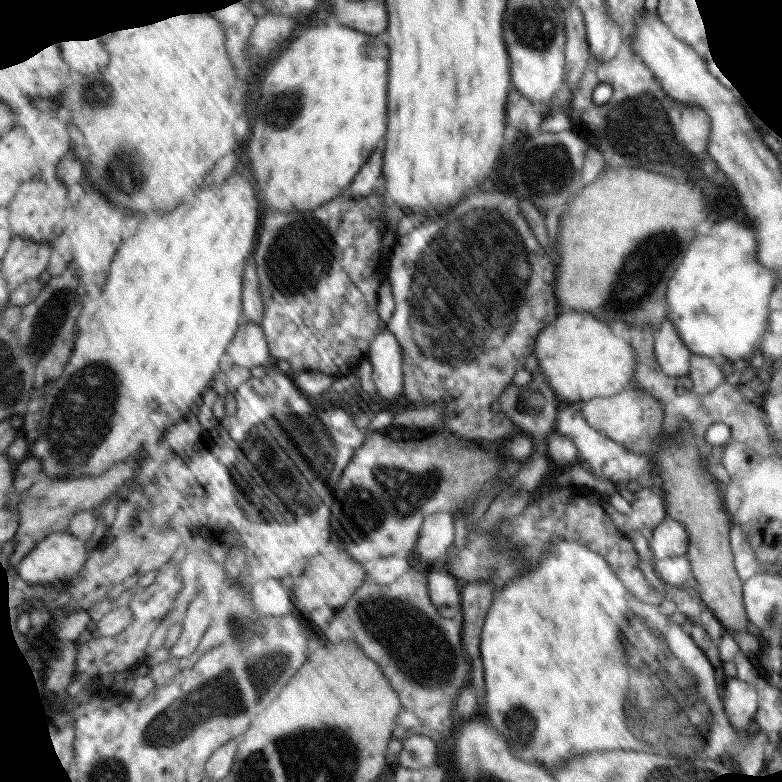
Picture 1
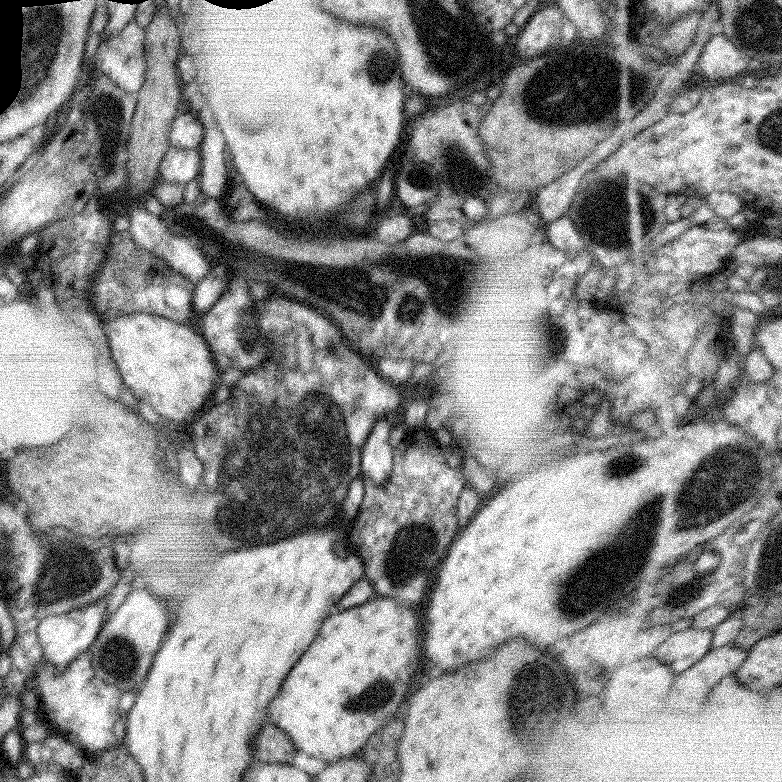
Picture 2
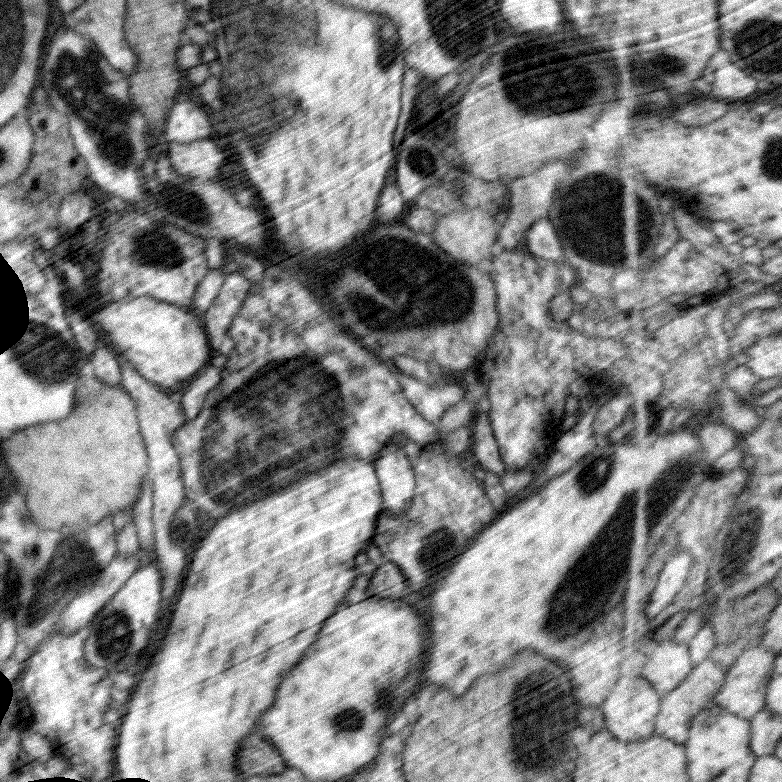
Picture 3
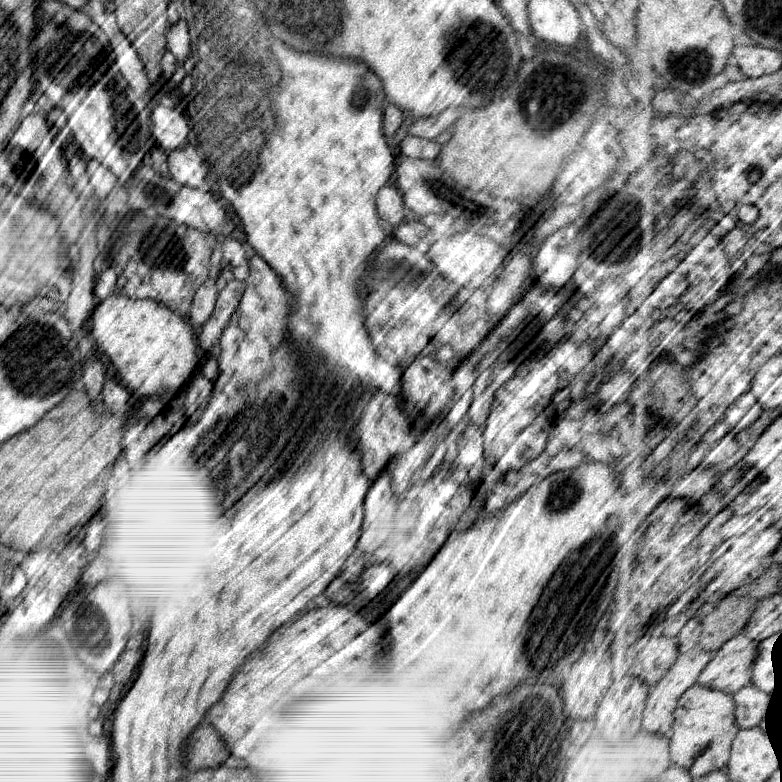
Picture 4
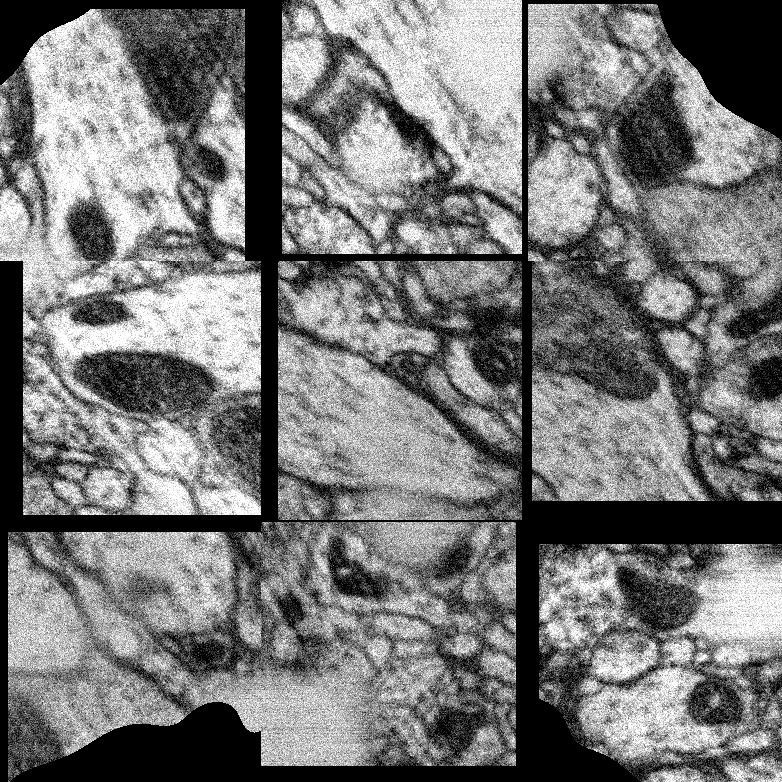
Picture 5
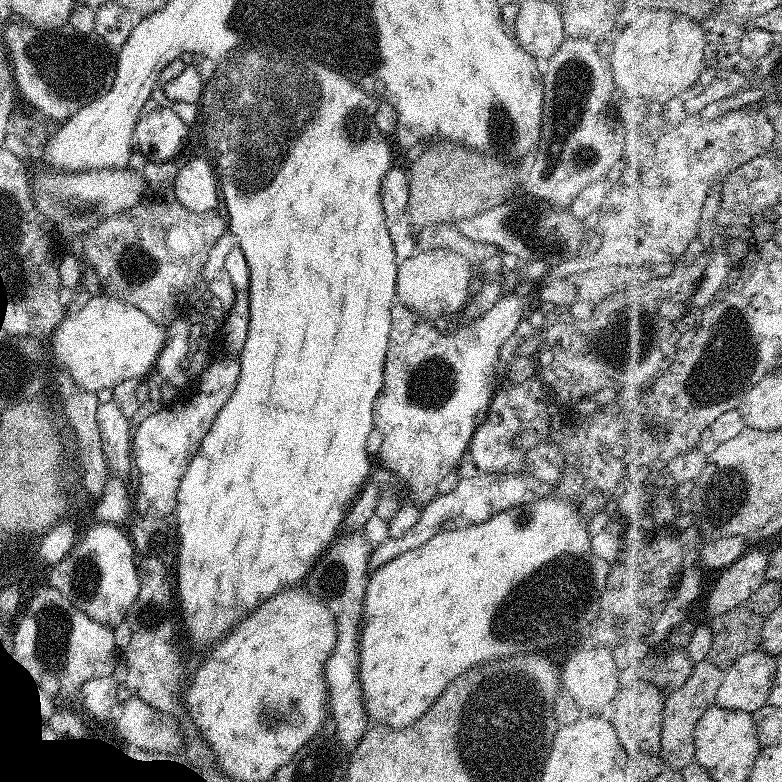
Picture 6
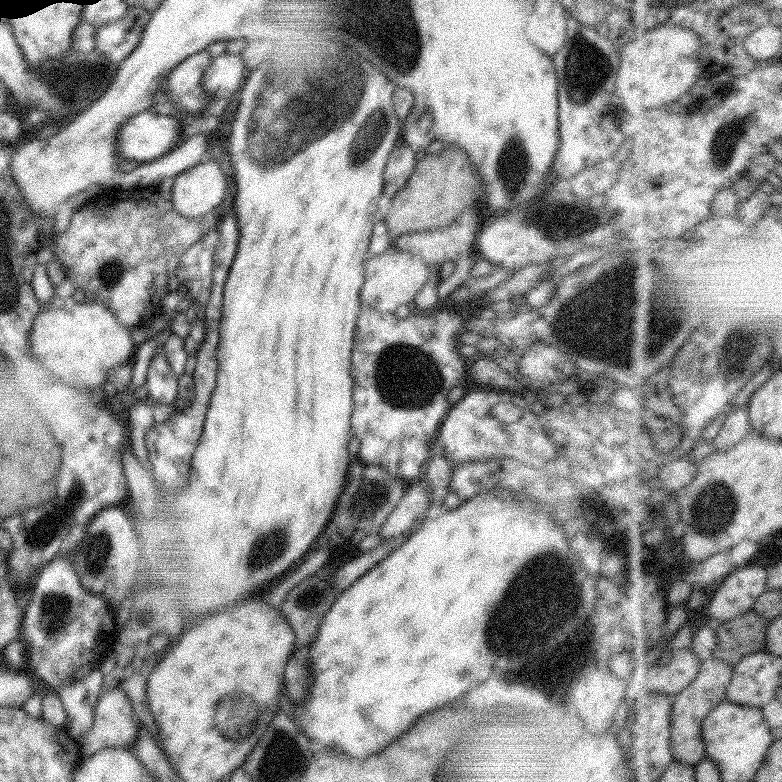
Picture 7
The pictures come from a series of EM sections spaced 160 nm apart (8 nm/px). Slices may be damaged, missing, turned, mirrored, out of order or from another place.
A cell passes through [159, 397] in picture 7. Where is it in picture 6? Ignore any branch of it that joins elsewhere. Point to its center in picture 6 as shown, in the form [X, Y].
[167, 367]

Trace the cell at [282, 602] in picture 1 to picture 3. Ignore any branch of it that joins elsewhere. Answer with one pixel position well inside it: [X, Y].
[542, 245]

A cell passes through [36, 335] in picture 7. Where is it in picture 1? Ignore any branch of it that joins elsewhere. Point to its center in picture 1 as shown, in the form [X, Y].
[581, 357]

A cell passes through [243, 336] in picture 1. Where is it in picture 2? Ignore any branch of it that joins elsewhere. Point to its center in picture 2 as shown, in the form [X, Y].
[475, 477]

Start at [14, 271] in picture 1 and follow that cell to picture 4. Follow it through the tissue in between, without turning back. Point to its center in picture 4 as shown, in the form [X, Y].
[660, 657]

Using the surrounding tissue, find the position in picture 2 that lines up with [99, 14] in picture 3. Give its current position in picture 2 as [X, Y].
[120, 34]

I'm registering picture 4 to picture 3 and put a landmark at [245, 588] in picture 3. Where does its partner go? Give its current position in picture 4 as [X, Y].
[216, 603]

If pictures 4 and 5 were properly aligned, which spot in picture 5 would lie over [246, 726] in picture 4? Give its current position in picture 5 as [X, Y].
[195, 572]

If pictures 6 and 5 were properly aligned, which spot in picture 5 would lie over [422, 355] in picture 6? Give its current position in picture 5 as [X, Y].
[364, 123]

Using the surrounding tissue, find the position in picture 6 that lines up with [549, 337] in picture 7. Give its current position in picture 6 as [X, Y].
[568, 354]

